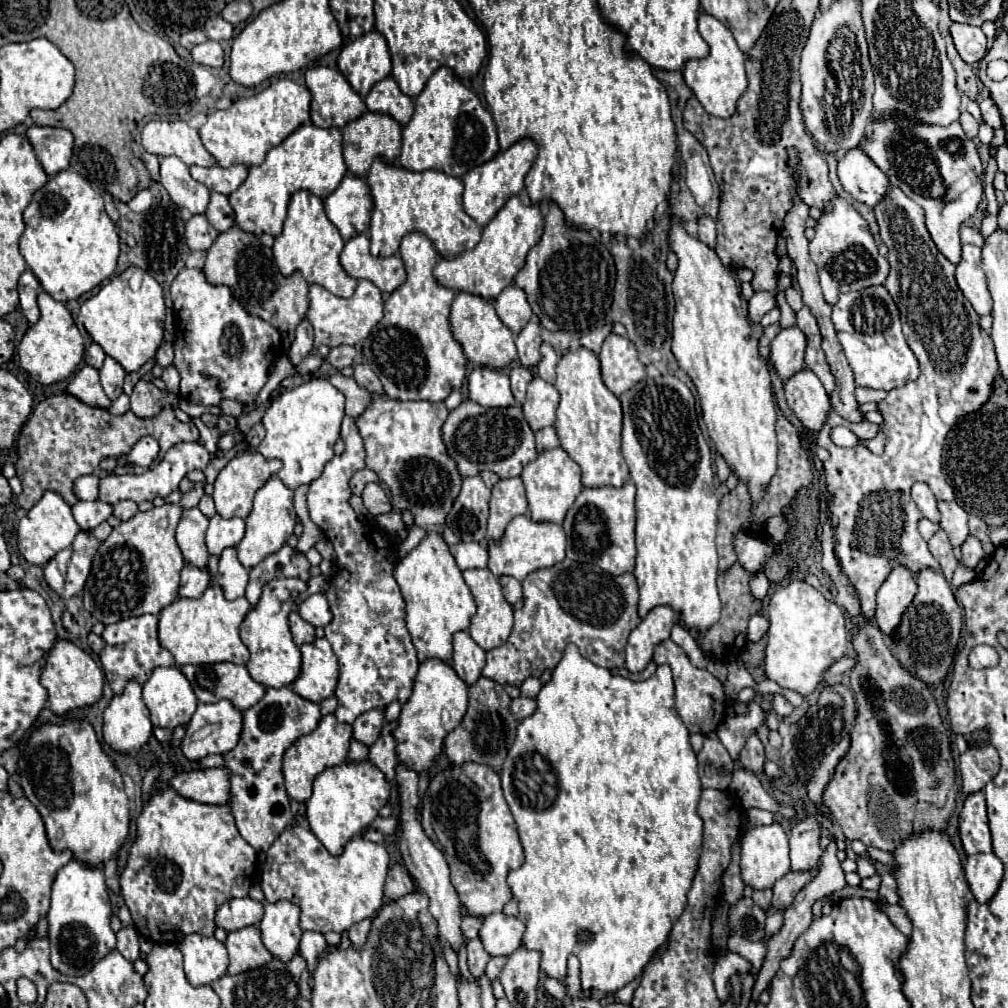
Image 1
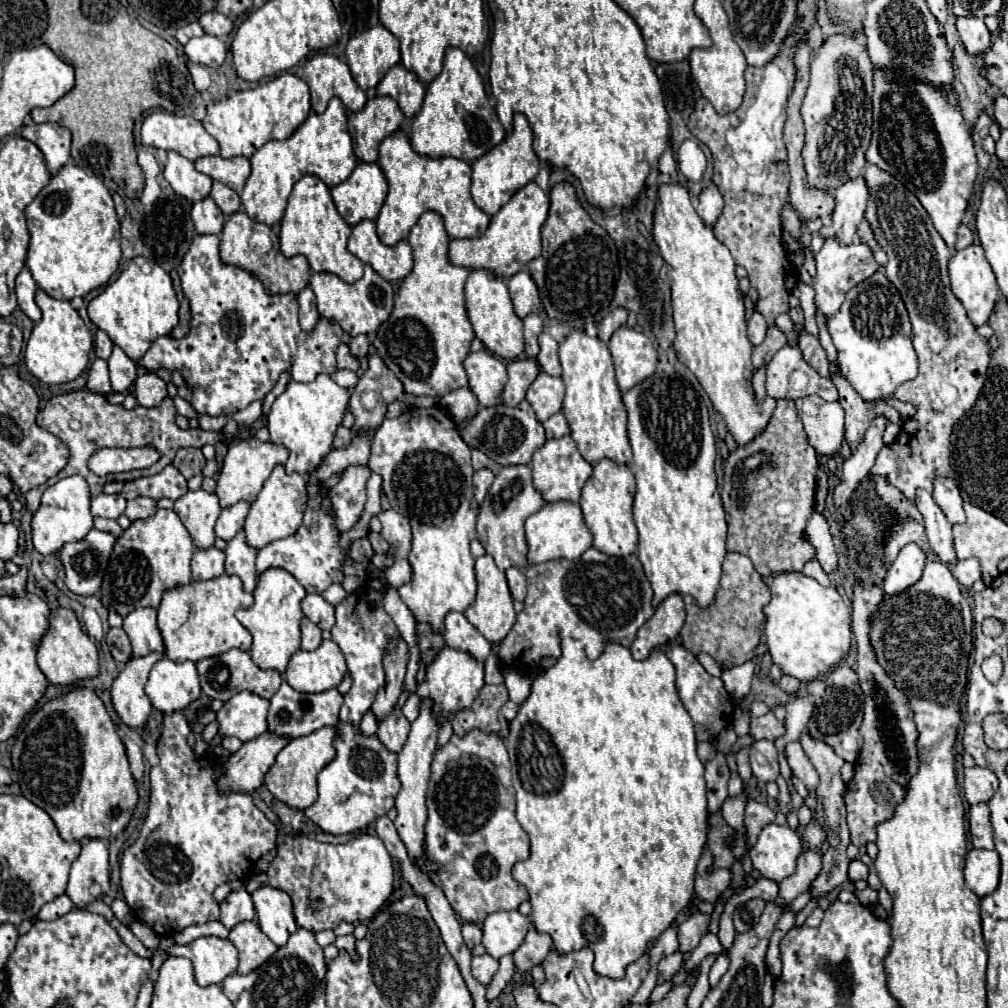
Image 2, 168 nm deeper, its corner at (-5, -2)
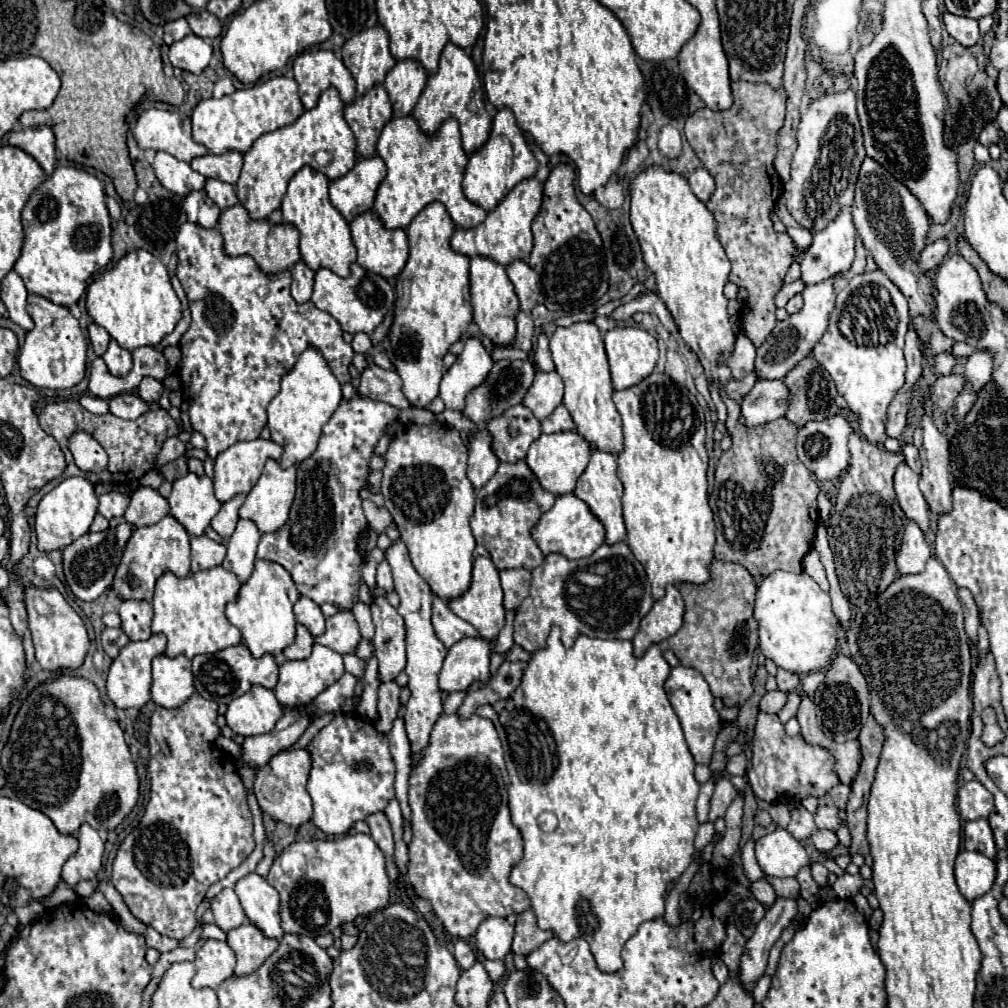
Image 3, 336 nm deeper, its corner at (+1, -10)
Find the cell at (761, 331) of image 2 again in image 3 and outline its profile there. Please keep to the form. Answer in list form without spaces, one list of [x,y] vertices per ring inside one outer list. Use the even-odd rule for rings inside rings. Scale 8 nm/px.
[[[738,335],[734,351],[726,359],[726,365],[730,367],[734,381],[744,379],[748,373],[752,373],[754,357],[756,357],[756,347],[750,343],[750,339],[746,335]]]

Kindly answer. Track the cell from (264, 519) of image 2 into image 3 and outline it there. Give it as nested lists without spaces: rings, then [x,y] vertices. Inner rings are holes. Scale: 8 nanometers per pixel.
[[[270,459],[270,461],[266,461],[260,479],[252,487],[252,491],[246,495],[246,501],[240,509],[240,517],[252,519],[260,527],[262,533],[278,531],[288,519],[288,511],[290,511],[290,505],[294,501],[294,491],[296,491],[296,465],[282,469],[278,461]]]

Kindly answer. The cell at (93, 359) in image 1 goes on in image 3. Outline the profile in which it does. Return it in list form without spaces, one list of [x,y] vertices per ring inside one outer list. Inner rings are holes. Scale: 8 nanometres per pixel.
[[[90,323],[88,325],[88,337],[90,337],[90,343],[92,343],[96,355],[102,357],[106,353],[106,349],[108,349],[108,343],[110,343],[108,331],[104,327],[100,327],[98,323]]]

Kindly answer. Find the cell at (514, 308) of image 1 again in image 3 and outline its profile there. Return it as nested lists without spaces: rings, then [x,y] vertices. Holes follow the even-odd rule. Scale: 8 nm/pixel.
[[[516,259],[512,261],[508,267],[508,277],[512,279],[514,283],[514,289],[516,289],[516,295],[520,297],[520,309],[524,313],[530,313],[534,309],[534,305],[538,303],[538,295],[540,295],[540,289],[538,289],[539,275],[522,259]]]

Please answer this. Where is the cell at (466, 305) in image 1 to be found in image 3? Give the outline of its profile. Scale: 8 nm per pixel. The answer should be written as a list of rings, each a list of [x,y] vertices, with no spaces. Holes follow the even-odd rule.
[[[472,257],[470,265],[470,293],[472,293],[472,309],[474,309],[474,323],[478,325],[480,333],[490,337],[496,345],[506,347],[516,335],[516,313],[520,311],[518,295],[514,291],[512,281],[506,275],[506,267],[496,263],[490,257]]]

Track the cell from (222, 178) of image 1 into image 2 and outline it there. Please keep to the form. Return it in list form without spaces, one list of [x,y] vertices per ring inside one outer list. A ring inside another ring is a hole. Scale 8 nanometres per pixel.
[[[220,155],[202,157],[196,161],[196,169],[212,177],[214,181],[224,183],[236,193],[242,191],[246,179],[250,177],[250,161],[246,157],[234,157],[234,159],[222,159]]]

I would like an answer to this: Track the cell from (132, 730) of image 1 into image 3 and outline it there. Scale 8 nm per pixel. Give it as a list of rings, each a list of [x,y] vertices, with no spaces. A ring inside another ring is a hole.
[[[152,633],[144,641],[128,641],[116,659],[112,659],[110,671],[108,671],[108,695],[114,701],[116,707],[144,707],[150,701],[150,661],[156,655],[162,655],[166,651],[166,637],[162,633]]]

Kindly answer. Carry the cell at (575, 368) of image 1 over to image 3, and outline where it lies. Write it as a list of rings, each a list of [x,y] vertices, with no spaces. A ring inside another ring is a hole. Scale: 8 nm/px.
[[[580,321],[570,327],[558,327],[550,337],[550,351],[556,363],[556,371],[564,381],[564,405],[568,407],[576,431],[584,435],[590,447],[618,455],[622,443],[622,419],[612,403],[612,381],[608,371],[608,359],[604,341],[598,327],[592,321]]]

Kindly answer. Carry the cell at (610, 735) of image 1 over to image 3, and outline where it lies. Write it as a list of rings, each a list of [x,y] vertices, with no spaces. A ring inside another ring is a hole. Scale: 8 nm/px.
[[[552,625],[546,645],[530,655],[530,661],[524,667],[520,685],[506,699],[504,711],[498,715],[500,727],[504,731],[502,747],[504,747],[506,769],[510,775],[508,797],[510,797],[510,809],[512,809],[510,811],[512,823],[520,829],[524,837],[524,857],[518,865],[514,865],[510,873],[510,883],[528,893],[532,901],[532,911],[538,917],[540,929],[552,929],[564,941],[584,937],[590,943],[590,951],[600,971],[606,971],[606,973],[622,969],[620,951],[624,943],[638,931],[638,927],[648,919],[656,919],[664,915],[664,903],[666,903],[670,879],[680,879],[680,875],[686,871],[694,855],[694,835],[698,831],[696,799],[698,799],[700,785],[694,779],[696,763],[692,759],[692,753],[688,751],[680,721],[674,709],[670,707],[668,695],[664,691],[664,683],[668,675],[670,675],[670,665],[666,663],[662,649],[656,643],[650,645],[642,657],[634,657],[632,643],[622,641],[622,639],[596,639],[596,637],[580,635],[572,647],[564,647],[560,641],[560,627]],[[544,811],[554,813],[558,820],[553,815],[542,814],[542,829],[540,829],[538,815]]]

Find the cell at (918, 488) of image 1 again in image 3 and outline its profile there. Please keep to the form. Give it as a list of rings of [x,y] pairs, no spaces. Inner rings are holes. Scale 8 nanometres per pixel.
[[[900,463],[896,469],[894,489],[904,515],[916,521],[922,531],[928,531],[928,503],[918,489],[918,475],[906,463]]]

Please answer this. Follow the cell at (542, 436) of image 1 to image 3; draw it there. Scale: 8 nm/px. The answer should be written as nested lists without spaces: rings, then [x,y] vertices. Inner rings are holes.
[[[558,405],[552,415],[548,415],[542,421],[542,431],[544,433],[556,433],[556,431],[574,431],[576,425],[564,405]]]

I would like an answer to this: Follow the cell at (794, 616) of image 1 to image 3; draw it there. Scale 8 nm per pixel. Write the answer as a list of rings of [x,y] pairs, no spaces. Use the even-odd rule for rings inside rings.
[[[774,571],[756,591],[754,619],[760,625],[760,651],[778,667],[796,675],[826,669],[838,645],[838,621],[830,607],[830,595],[806,573]]]

